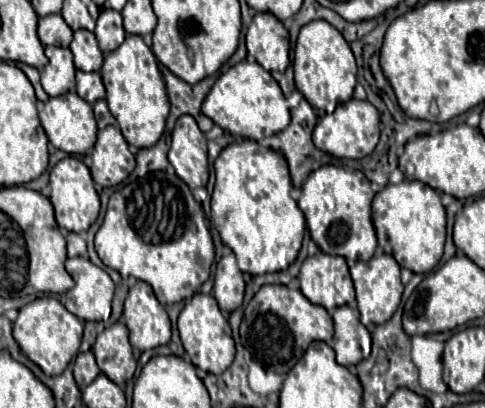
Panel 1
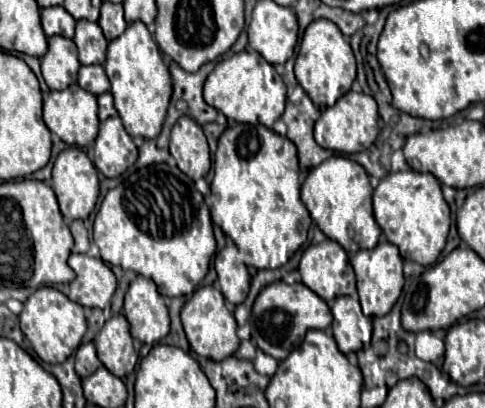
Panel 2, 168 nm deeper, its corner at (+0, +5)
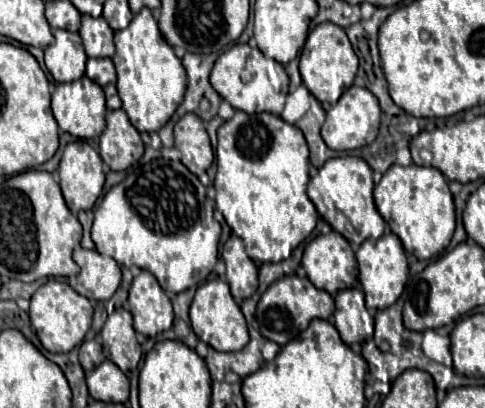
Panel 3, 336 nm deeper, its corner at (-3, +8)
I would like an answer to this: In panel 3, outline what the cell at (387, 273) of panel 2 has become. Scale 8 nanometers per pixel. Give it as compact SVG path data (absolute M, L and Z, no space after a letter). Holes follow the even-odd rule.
M387 234L387 236L381 236L379 240L363 242L357 252L357 264L359 264L359 282L365 292L367 308L369 310L389 308L401 296L409 276L407 256L401 246L401 240L395 234Z

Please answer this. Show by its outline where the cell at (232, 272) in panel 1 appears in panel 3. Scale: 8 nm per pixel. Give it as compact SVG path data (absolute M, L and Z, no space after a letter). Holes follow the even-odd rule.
M231 236L221 252L221 258L227 266L227 284L235 300L245 300L255 294L257 288L257 266L247 256L243 240Z

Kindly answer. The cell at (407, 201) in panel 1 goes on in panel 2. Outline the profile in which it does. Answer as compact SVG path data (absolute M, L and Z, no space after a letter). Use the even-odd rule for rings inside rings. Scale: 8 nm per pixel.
M412 169L388 173L374 189L372 201L376 223L386 233L388 241L400 249L402 259L432 265L440 257L448 239L450 207L444 201L440 183L432 173L418 173Z

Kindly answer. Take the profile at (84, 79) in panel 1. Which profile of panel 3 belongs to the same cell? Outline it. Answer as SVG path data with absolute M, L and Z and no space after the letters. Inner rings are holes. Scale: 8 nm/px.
M89 58L85 74L89 80L95 80L95 84L99 86L107 86L115 82L115 68L111 58Z

